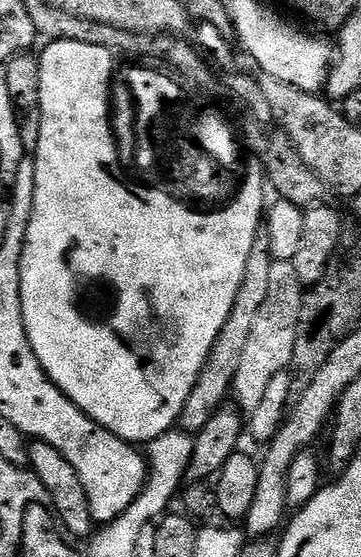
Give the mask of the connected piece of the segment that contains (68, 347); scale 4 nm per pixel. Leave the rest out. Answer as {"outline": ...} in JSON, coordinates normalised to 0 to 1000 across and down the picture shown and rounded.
{"outline":[[[152,72],[122,83],[125,95],[111,95],[108,101],[114,224],[91,287],[97,363],[86,399],[75,406],[58,472],[64,578],[119,664],[163,693],[163,700],[186,707],[186,715],[197,715],[197,722],[208,722],[219,736],[230,736],[266,761],[285,765],[307,779],[335,790],[355,790],[371,801],[402,801],[493,759],[510,724],[518,722],[521,709],[529,707],[532,695],[584,636],[584,621],[596,621],[596,607],[607,607],[607,592],[618,592],[618,578],[629,578],[629,564],[640,564],[640,549],[651,549],[651,528],[662,528],[673,485],[684,485],[684,463],[695,463],[706,427],[726,415],[729,382],[740,373],[740,318],[729,287],[720,278],[704,276],[701,291],[679,294],[679,309],[690,309],[690,316],[679,316],[679,345],[668,345],[668,359],[657,359],[657,366],[645,366],[645,373],[634,373],[623,388],[535,388],[535,381],[490,373],[479,359],[465,359],[460,352],[435,352],[435,345],[357,338],[357,330],[335,325],[324,280],[313,280],[313,251],[302,251],[302,230],[291,230],[291,144],[302,144],[305,88],[194,72]]]}

